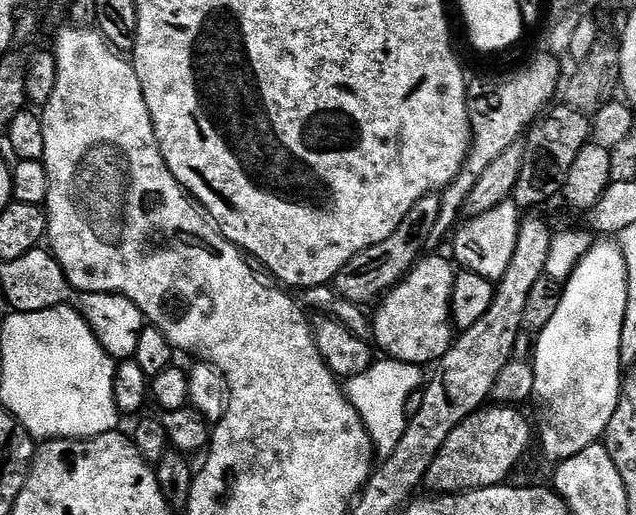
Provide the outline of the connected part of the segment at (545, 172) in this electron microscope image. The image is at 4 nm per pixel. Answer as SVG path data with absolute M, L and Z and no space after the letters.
M560 108L550 118L542 117L533 123L528 131L529 143L521 154L521 171L517 186L511 195L518 211L537 212L540 206L560 199L565 192L567 176L571 172L571 164L575 164L575 156L590 141L591 122L588 117L568 108Z

